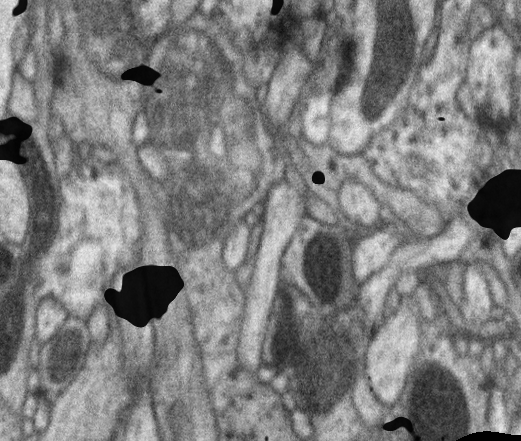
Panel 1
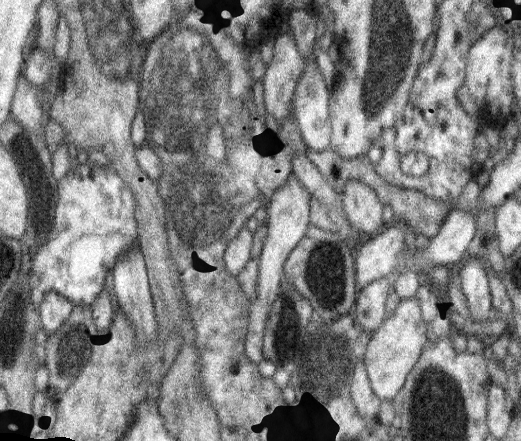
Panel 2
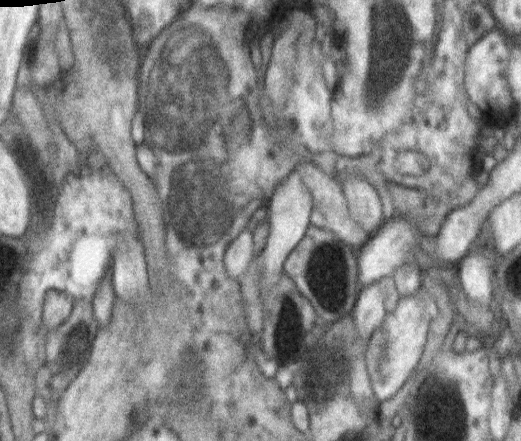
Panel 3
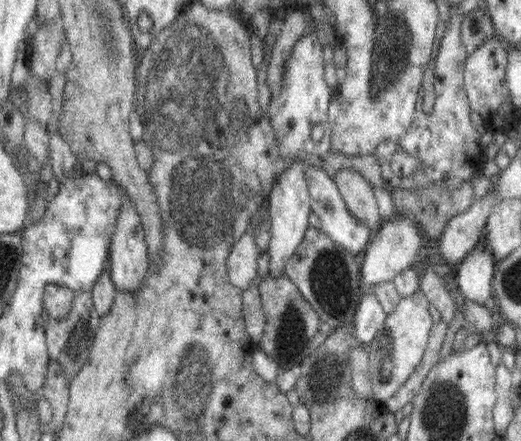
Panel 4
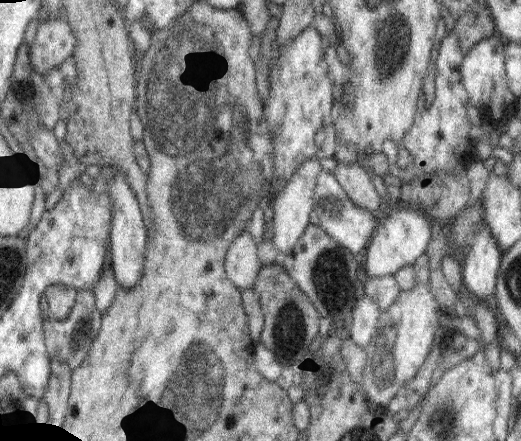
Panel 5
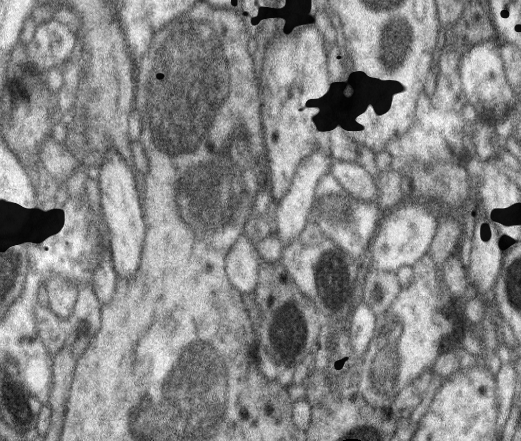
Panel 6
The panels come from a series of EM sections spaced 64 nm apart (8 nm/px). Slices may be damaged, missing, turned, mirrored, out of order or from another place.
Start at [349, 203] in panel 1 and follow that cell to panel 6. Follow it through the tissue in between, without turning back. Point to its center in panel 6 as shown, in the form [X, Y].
[352, 176]

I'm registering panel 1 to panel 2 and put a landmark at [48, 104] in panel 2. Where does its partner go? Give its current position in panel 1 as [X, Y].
[46, 102]

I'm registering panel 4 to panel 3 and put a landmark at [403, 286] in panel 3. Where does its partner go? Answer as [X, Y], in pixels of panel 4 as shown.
[403, 290]

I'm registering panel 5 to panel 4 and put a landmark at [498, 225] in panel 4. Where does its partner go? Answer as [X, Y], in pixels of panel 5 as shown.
[499, 218]

